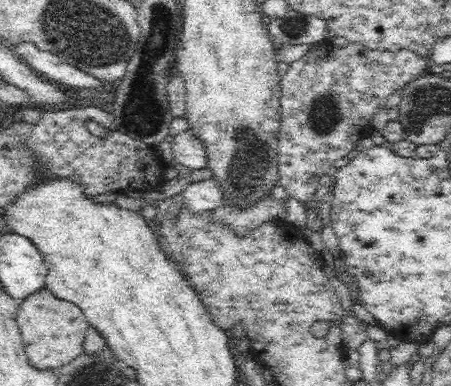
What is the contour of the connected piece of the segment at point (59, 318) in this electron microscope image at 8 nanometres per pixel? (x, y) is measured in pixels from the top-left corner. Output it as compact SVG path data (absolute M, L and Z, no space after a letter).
M45 287L20 300L17 322L23 334L23 347L29 361L37 367L63 367L82 355L82 345L90 330L84 313L76 304L54 297Z

